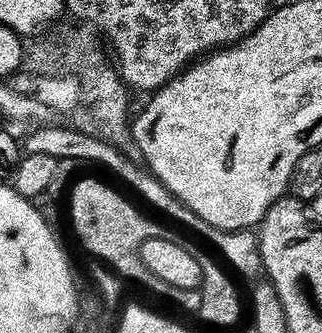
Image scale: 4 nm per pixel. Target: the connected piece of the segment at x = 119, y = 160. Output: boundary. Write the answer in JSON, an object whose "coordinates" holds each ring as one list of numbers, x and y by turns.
{"coordinates":[[44,124,35,128,34,132,30,133,27,138,23,139,22,148,26,154,49,154,61,162,67,160,94,160,104,164,110,168,116,175,120,176,126,183,130,184,140,195,144,196,154,207,166,212,168,215,180,220,184,224,189,224,194,231,200,236,205,236,211,247,229,265,233,264,238,271,244,276,260,276,262,272,262,265,260,262,260,241,257,233,252,230,241,230,239,232,223,232,214,226,210,226,206,222,202,222,202,218,198,218,188,208,184,207,180,201,173,196,172,192,160,180,157,180,147,169,141,165,136,166,128,157,124,156,121,149,115,145,109,144,99,137,80,132,74,128,62,128,60,126,50,126,51,124]]}

